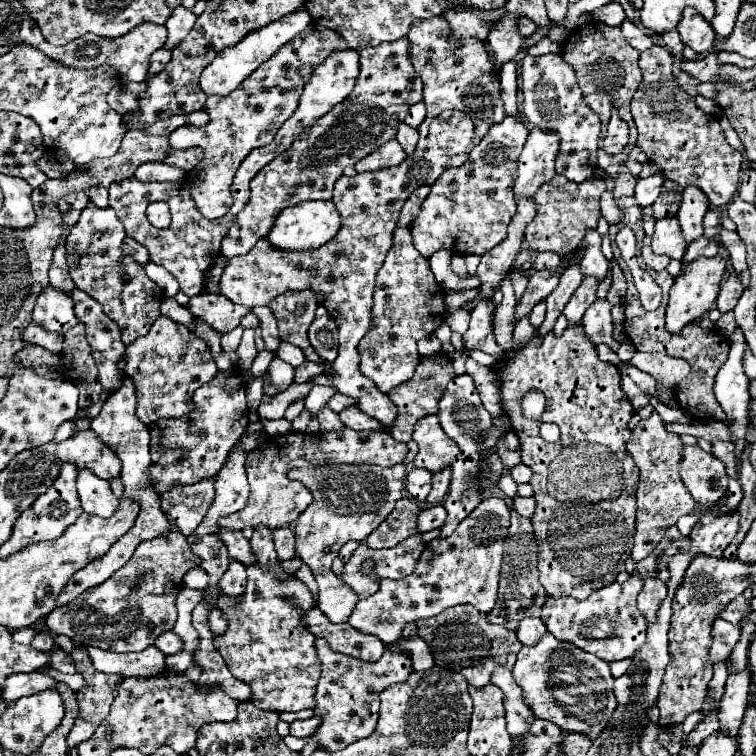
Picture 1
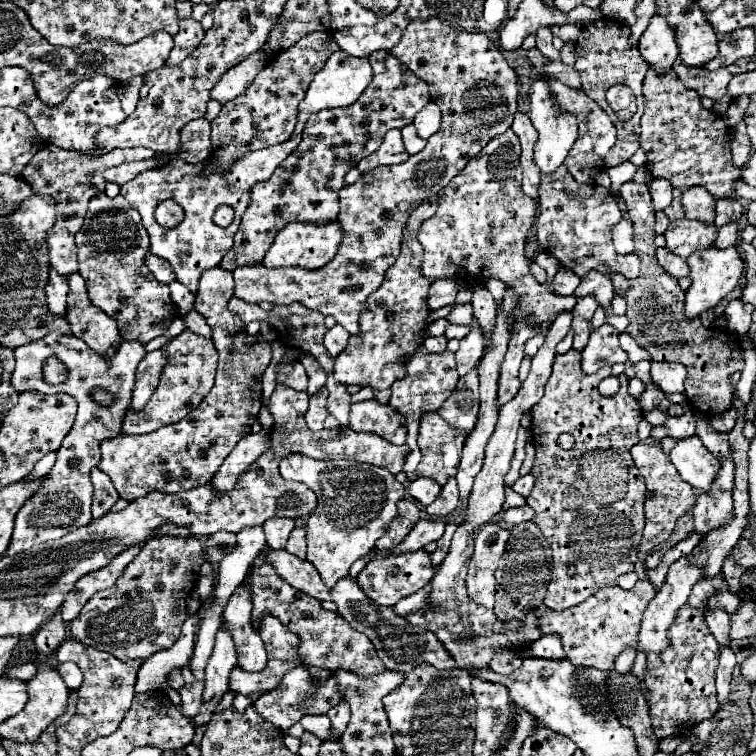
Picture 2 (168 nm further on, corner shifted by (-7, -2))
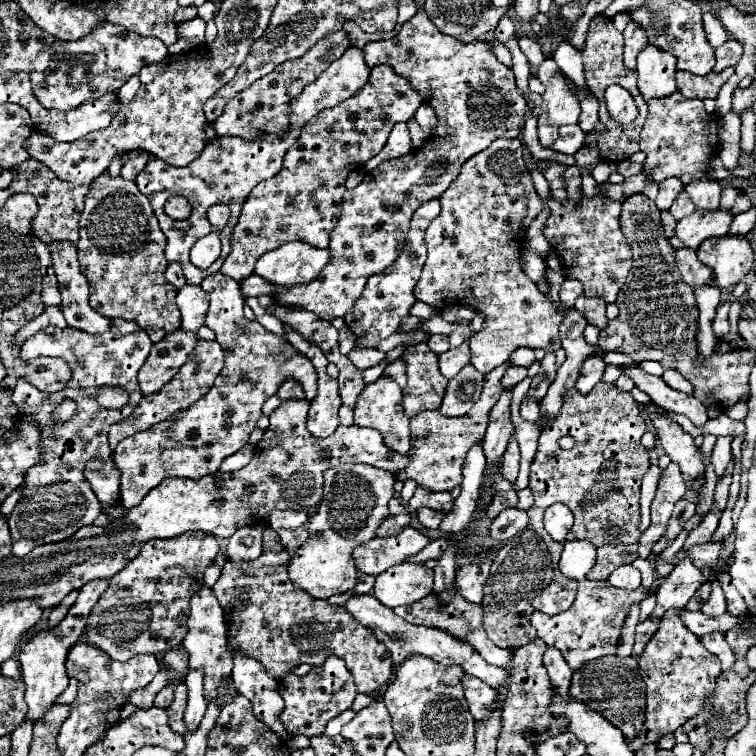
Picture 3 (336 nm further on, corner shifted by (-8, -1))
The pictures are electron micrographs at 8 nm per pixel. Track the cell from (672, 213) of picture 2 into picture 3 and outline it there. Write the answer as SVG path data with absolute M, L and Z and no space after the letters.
M681 191L679 193L679 197L673 201L673 205L671 205L671 215L679 221L679 219L683 219L683 217L687 217L687 215L691 215L693 211L695 211L695 205L689 201L689 195L687 195L687 191Z

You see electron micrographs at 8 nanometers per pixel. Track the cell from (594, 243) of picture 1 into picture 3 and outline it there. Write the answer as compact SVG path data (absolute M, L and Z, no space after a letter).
M579 295L575 301L575 309L579 313L585 315L585 319L593 325L597 325L599 329L603 329L607 325L607 315L605 315L605 301L601 297L587 297L587 295Z

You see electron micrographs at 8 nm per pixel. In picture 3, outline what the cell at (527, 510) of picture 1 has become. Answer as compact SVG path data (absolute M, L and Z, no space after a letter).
M505 509L491 523L491 537L497 541L507 541L521 533L529 523L529 517L523 509Z

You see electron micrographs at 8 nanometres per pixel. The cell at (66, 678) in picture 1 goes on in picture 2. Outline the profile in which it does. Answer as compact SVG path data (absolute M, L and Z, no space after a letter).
M24 662L24 664L20 664L20 666L8 668L4 674L10 676L10 678L16 678L16 680L24 680L24 682L26 682L26 680L30 680L30 678L36 674L36 664Z

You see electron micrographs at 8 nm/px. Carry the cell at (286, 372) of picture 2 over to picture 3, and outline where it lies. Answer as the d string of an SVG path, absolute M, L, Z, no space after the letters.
M285 379L277 391L277 397L279 399L301 399L301 397L305 397L305 393L303 393L303 387L299 385L299 381Z

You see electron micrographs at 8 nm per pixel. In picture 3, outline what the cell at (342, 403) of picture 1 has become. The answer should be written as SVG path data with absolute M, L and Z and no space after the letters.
M395 360L390 363L384 373L387 373L387 376L396 381L399 386L404 389L407 385L407 377L406 377L406 365L404 361Z

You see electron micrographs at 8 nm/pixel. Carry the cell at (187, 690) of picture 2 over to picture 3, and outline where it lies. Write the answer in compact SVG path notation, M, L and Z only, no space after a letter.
M179 683L175 687L175 699L173 703L169 705L167 713L169 713L169 725L173 731L177 733L185 733L185 721L183 721L183 713L185 713L185 697L187 697L187 689L185 689L185 683Z

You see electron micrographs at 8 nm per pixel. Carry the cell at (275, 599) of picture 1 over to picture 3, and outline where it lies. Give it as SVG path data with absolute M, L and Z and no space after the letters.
M305 509L299 511L275 511L269 515L269 527L273 531L281 531L281 529L297 529L301 525L305 525L309 519L309 513Z

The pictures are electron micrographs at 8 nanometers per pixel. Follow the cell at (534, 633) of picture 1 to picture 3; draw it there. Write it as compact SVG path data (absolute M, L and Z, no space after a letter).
M547 647L545 655L543 655L543 665L549 673L551 685L557 685L557 689L561 689L561 693L567 693L569 685L571 685L571 669L567 665L567 661L563 659L561 651L557 647Z

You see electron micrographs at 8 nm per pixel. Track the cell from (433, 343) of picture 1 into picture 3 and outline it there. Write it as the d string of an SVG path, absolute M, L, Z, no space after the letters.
M431 335L429 339L427 339L427 345L429 345L429 349L431 351L435 351L435 353L445 353L447 349L449 349L449 341L447 341L447 335Z

